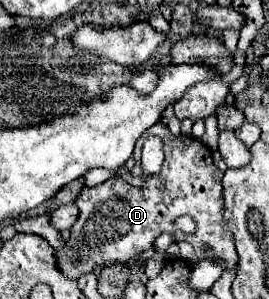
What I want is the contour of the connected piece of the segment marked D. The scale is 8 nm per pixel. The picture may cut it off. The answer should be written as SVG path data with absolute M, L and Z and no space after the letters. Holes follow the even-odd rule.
M161 122L151 126L143 134L159 136L163 140L165 162L159 174L143 180L141 186L131 186L121 178L109 178L99 186L83 186L75 198L79 218L71 226L71 236L61 250L55 250L55 260L65 278L77 280L79 276L93 272L95 266L105 268L113 264L127 264L137 254L149 250L155 238L163 232L175 236L175 240L189 242L199 258L217 256L225 260L225 268L237 264L237 250L223 222L223 172L213 164L211 150L193 136L173 136ZM179 216L191 216L197 222L195 234L185 234L175 228Z

